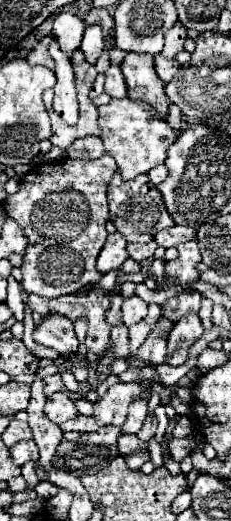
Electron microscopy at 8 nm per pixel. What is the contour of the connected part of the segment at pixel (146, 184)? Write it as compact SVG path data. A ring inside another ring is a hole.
M116 173L108 185L108 205L110 205L110 221L116 225L118 233L124 235L130 243L148 243L162 229L174 225L160 191L150 183L148 175L138 175L130 181L124 181L120 173Z

